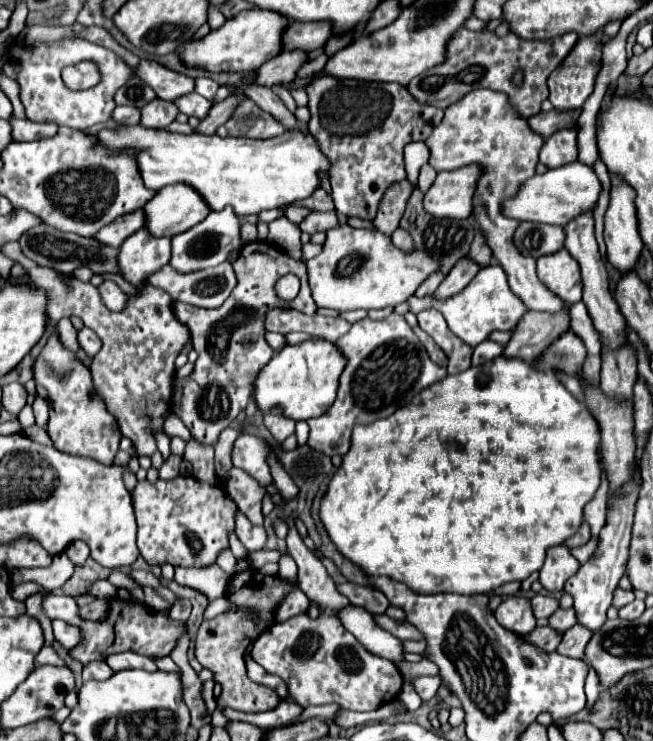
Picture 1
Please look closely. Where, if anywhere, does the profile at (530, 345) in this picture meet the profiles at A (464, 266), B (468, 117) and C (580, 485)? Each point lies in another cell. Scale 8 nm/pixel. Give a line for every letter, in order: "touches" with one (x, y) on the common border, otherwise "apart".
A: apart
B: touches (548, 312)
C: touches (515, 357)

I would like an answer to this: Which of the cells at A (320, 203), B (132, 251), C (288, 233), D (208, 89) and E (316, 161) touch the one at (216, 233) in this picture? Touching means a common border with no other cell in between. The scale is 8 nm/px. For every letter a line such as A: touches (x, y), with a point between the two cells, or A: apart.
A: apart
B: touches (171, 250)
C: apart
D: apart
E: touches (229, 208)

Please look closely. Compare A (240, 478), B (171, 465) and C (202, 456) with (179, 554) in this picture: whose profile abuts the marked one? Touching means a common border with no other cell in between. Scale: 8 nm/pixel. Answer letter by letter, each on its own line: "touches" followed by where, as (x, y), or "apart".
A: touches (228, 496)
B: touches (169, 480)
C: touches (205, 481)

